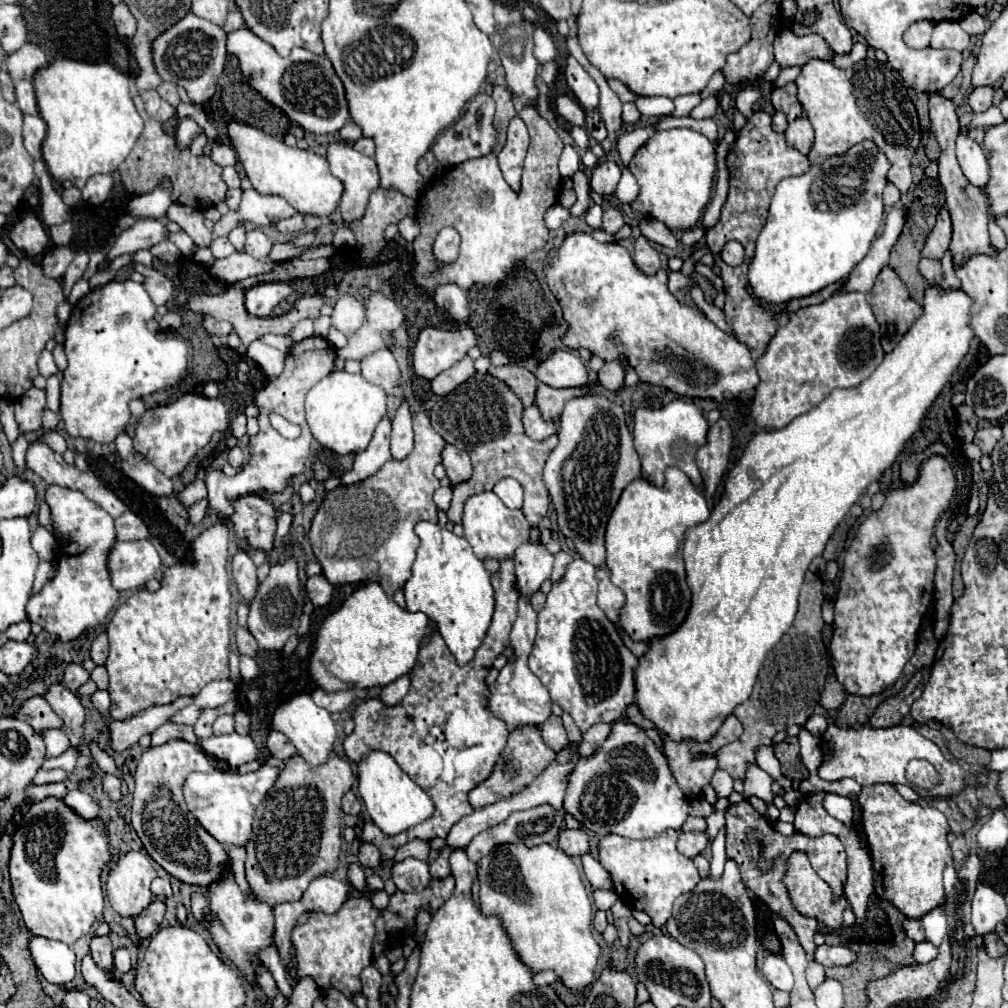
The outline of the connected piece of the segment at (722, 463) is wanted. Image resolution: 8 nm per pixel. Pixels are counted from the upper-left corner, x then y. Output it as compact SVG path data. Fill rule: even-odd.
M724 418L708 428L708 440L696 452L696 464L704 478L704 496L714 506L714 492L728 468L728 456L732 448L732 432Z

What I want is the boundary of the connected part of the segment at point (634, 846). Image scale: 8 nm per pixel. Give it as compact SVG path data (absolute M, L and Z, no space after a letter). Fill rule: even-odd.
M664 830L650 840L630 840L618 834L606 834L598 844L600 864L610 872L620 900L630 908L644 910L656 928L664 926L672 916L674 900L700 882L694 862L676 850L676 840L676 830Z

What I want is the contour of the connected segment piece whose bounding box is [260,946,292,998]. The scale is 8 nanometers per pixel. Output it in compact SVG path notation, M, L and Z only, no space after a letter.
M270 946L270 948L262 950L262 952L260 952L260 958L262 958L262 962L268 966L268 970L274 974L274 980L276 980L278 988L282 990L282 994L284 994L286 998L290 998L292 986L290 986L288 980L286 980L286 972L284 972L284 966L280 964L280 956L278 956L276 946Z

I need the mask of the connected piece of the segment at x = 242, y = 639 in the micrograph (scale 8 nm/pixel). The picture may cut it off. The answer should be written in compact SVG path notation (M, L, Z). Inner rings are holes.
M242 626L236 630L236 644L238 644L240 654L246 654L246 656L250 656L250 658L254 658L256 652L258 652L256 638L254 638L246 628L242 628Z

